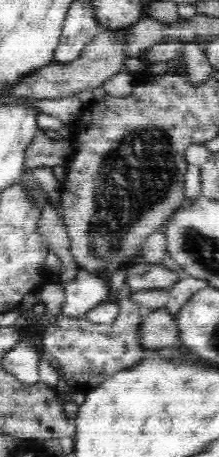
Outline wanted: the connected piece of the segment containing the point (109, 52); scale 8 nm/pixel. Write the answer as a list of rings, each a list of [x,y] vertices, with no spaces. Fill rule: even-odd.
[[[104,29],[92,41],[86,45],[82,55],[70,63],[58,64],[50,62],[34,75],[27,77],[16,90],[16,97],[28,97],[30,99],[62,99],[77,95],[80,91],[101,87],[106,80],[114,78],[118,73],[124,72],[123,62],[127,57],[125,53],[125,35],[123,29]]]

